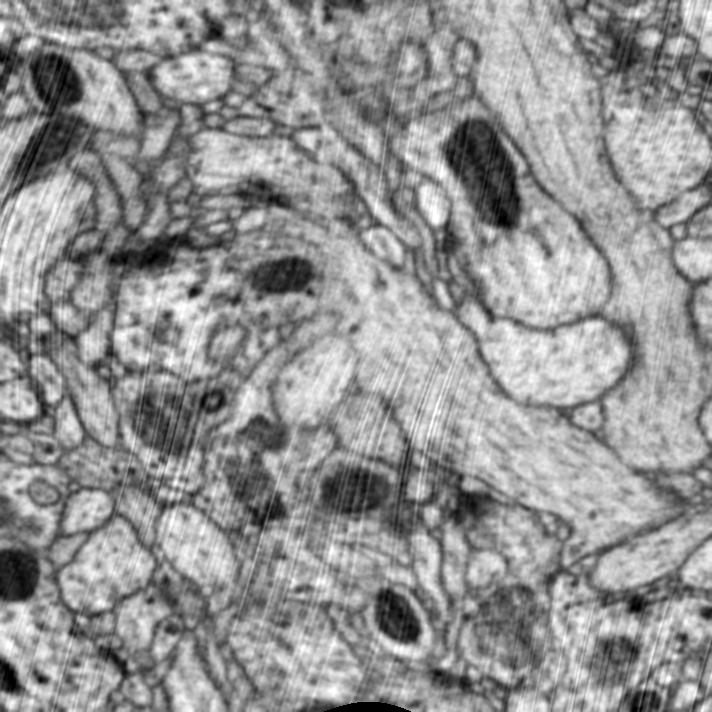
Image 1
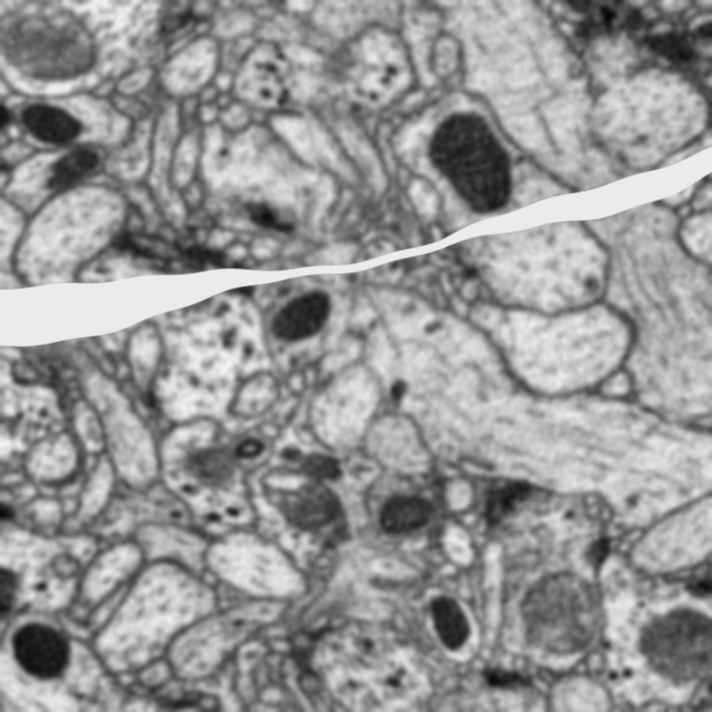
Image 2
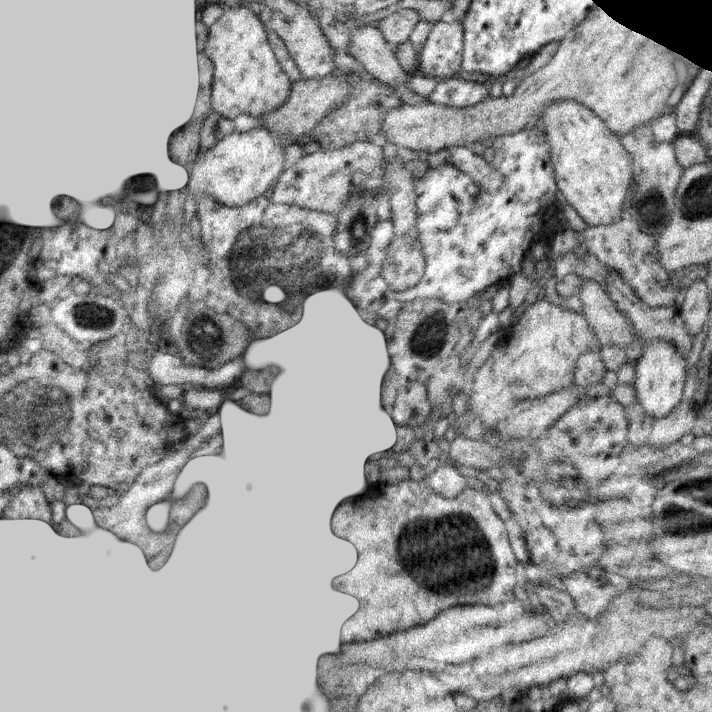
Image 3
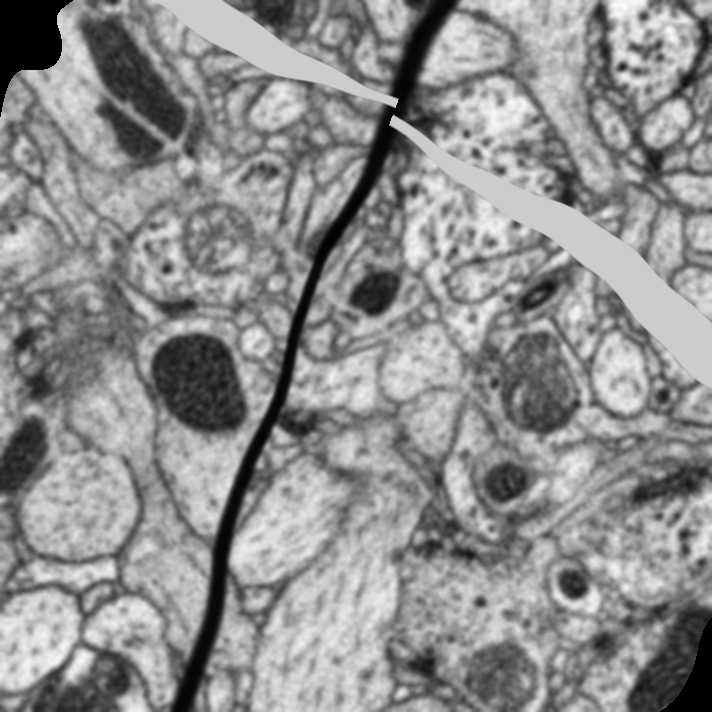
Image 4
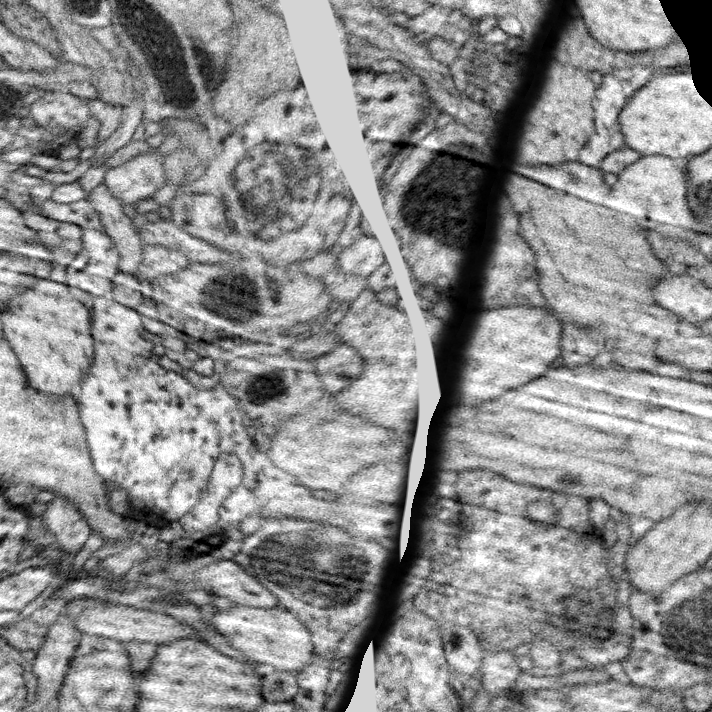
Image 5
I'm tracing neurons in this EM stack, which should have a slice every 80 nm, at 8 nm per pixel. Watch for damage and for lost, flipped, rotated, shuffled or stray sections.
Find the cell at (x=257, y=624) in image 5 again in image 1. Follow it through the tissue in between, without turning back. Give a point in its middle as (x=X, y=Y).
(x=197, y=547)

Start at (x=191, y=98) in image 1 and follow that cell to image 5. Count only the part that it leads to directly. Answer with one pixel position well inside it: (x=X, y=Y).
(x=138, y=178)

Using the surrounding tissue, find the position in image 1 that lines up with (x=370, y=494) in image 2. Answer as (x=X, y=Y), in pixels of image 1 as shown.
(x=315, y=474)

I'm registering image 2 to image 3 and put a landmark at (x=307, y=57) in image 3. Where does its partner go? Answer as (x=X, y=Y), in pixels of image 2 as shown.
(x=115, y=564)

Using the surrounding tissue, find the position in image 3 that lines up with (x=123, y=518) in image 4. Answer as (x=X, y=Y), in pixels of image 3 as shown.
(x=379, y=695)

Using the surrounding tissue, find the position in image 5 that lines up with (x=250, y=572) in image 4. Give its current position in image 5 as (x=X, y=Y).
(x=550, y=333)

